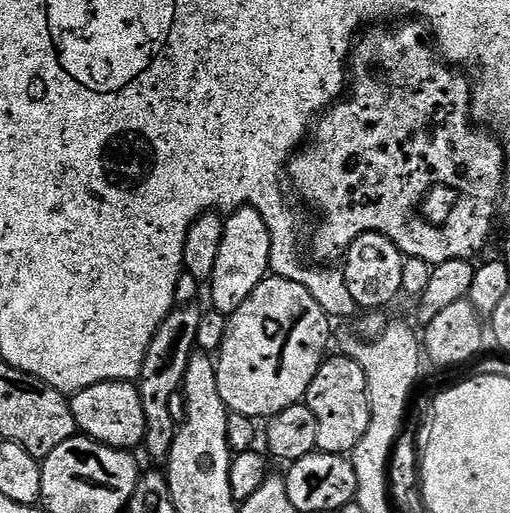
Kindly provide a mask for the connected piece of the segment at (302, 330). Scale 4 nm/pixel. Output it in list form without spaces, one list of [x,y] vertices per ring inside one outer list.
[[[275,275],[262,280],[241,308],[228,317],[226,334],[215,356],[219,394],[226,408],[244,416],[272,418],[287,410],[287,406],[302,403],[311,386],[311,378],[315,378],[322,360],[326,359],[329,324],[330,317],[325,315],[319,302],[315,302],[315,298],[311,298],[311,294],[299,286],[299,282]]]

